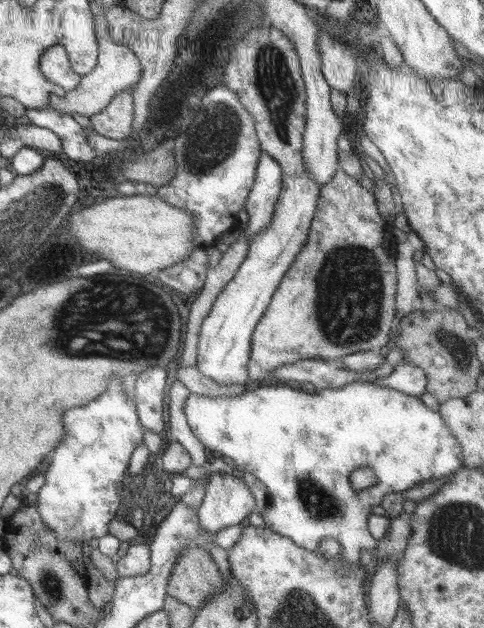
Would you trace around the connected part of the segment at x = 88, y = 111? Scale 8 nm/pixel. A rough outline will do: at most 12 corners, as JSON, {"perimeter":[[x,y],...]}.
{"perimeter":[[96,24],[98,64],[48,110],[92,118],[138,84],[136,54]]}

